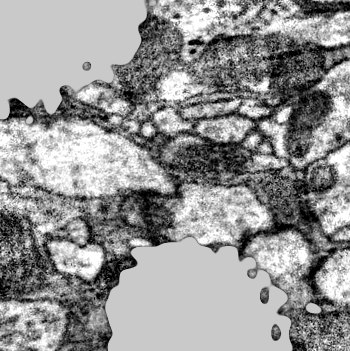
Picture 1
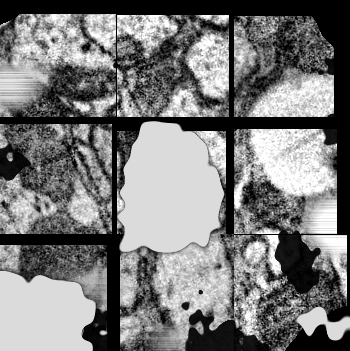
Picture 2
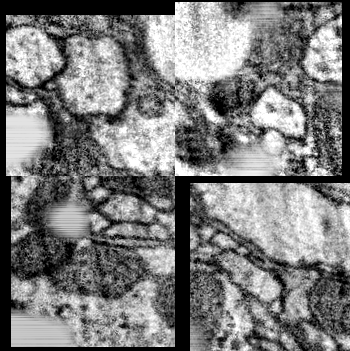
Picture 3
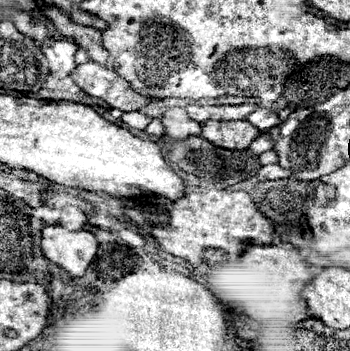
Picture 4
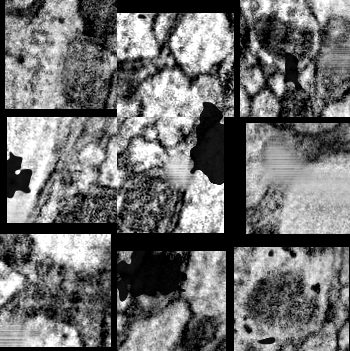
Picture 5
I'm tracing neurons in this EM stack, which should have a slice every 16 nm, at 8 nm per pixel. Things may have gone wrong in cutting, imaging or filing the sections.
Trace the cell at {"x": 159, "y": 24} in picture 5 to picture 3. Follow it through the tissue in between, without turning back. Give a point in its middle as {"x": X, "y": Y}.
{"x": 13, "y": 94}

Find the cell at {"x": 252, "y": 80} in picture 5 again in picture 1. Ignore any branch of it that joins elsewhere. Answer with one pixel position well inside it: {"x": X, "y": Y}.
{"x": 254, "y": 109}

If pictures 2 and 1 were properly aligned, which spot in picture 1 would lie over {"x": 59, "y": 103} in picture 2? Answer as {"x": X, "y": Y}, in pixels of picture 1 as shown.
{"x": 293, "y": 94}

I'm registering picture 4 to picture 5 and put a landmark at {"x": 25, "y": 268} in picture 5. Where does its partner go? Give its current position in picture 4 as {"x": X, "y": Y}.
{"x": 90, "y": 278}

